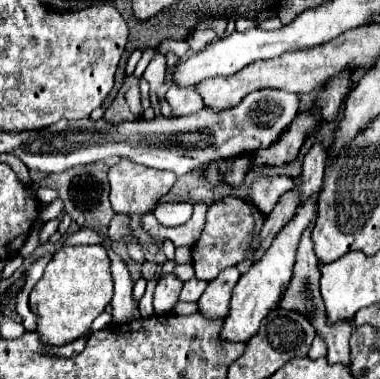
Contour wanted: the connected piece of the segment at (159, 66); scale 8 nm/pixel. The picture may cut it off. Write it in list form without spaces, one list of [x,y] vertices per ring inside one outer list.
[[[155,49],[154,56],[142,76],[150,85],[150,103],[155,111],[156,117],[161,116],[160,104],[156,91],[164,83],[166,76],[166,61],[166,57],[162,55],[158,49]]]

